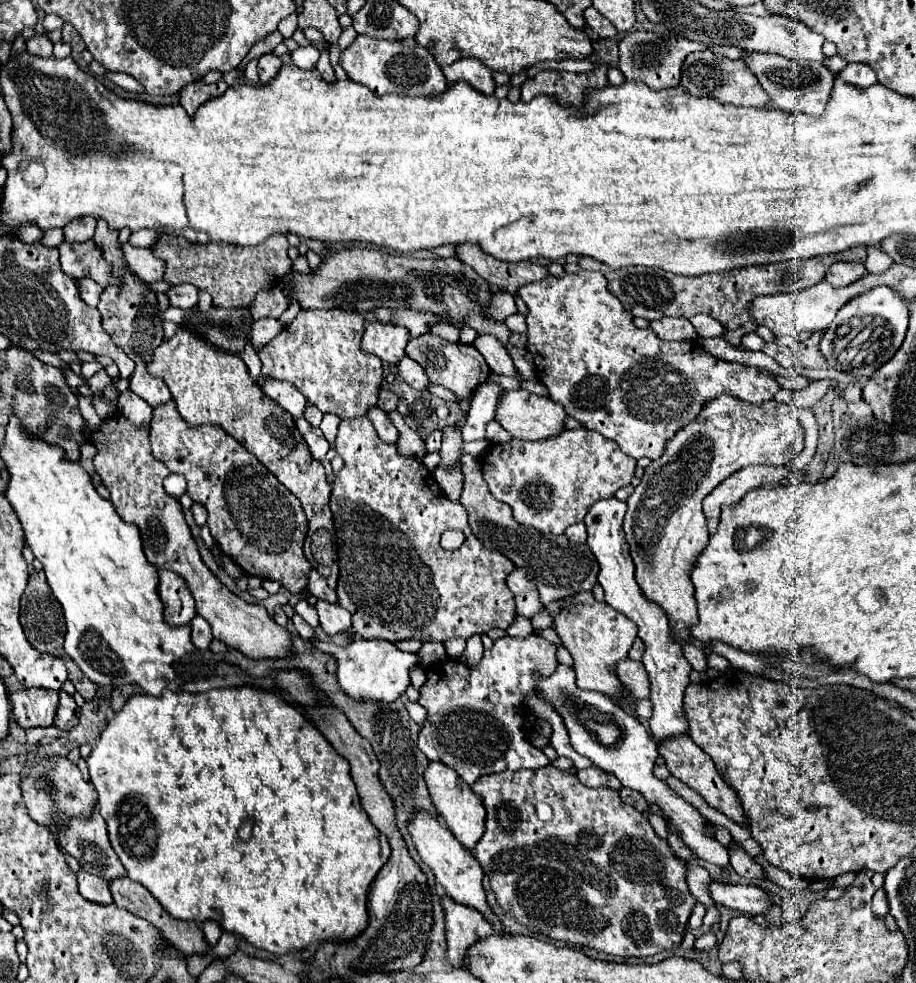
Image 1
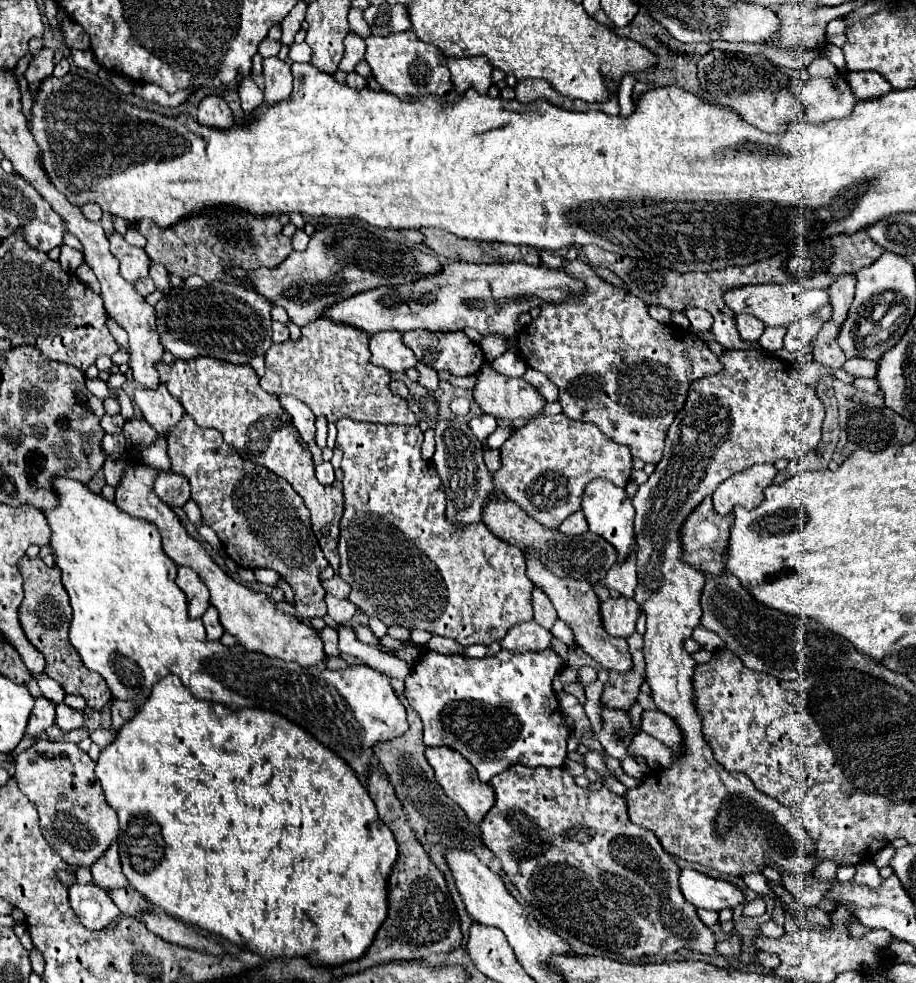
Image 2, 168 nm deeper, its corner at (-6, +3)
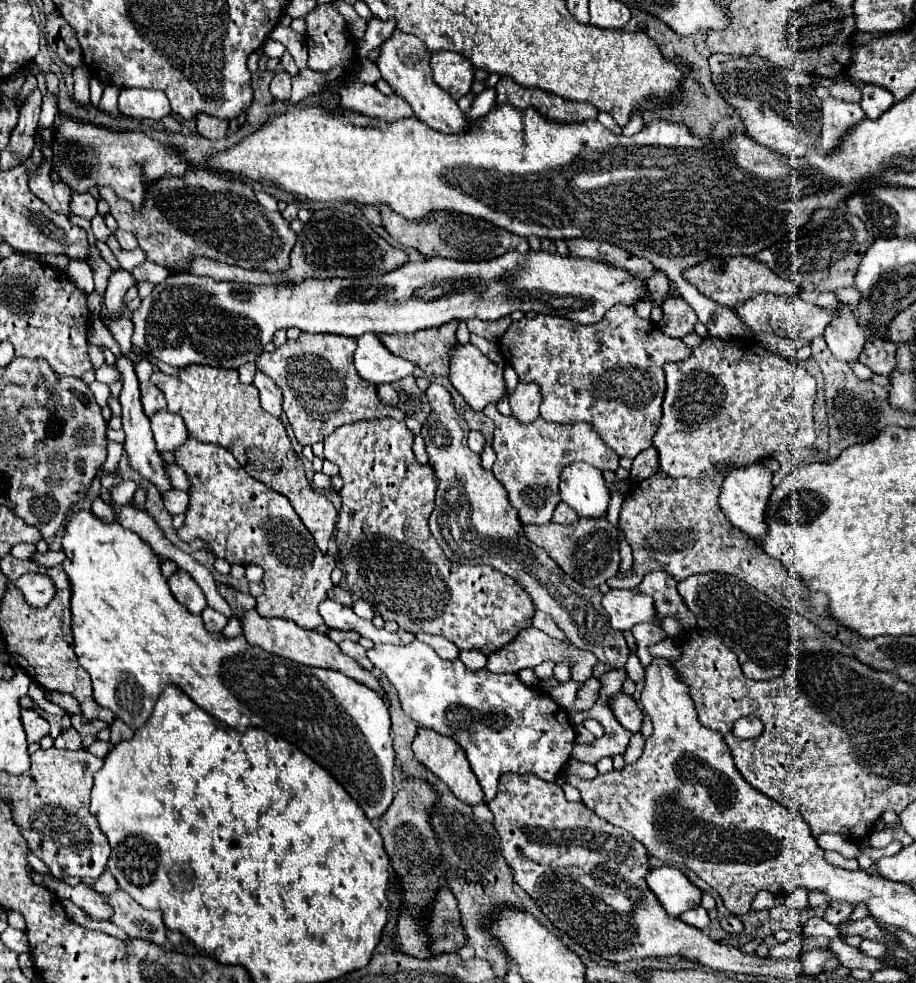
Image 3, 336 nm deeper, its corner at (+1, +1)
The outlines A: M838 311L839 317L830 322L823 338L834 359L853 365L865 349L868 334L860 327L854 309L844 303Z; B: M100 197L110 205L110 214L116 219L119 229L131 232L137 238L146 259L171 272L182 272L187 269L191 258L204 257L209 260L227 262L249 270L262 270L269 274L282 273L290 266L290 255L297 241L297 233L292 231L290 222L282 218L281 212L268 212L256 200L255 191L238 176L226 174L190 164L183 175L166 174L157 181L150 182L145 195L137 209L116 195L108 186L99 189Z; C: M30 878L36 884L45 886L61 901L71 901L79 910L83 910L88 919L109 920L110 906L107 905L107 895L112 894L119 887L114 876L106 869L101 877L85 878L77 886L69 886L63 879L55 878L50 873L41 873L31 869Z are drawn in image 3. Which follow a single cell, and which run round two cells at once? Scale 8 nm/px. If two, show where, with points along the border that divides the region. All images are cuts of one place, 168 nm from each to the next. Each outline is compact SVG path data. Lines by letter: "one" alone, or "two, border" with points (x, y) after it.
A: one
B: one
C: two, border (83, 883), (95, 892), (106, 895)

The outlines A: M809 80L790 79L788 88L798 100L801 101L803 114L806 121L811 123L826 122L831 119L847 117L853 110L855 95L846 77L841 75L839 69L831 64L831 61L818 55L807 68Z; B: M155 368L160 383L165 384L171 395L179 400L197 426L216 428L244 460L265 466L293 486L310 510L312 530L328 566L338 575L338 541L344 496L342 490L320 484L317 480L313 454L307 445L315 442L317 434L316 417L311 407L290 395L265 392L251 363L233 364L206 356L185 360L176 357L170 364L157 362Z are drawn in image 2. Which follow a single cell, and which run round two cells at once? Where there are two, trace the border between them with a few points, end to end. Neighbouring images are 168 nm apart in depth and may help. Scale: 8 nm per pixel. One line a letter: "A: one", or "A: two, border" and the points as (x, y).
A: one
B: two, border (278, 395), (280, 406), (290, 416), (293, 426), (306, 444)

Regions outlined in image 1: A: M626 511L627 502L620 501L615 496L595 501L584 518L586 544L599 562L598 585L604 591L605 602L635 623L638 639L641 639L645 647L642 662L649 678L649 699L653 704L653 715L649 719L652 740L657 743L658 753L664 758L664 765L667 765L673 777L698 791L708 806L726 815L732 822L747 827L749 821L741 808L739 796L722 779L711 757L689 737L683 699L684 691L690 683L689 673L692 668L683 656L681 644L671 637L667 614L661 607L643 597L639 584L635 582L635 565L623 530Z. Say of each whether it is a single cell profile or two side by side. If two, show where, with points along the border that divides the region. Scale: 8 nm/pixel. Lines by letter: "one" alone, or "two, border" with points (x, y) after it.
A: two, border (687, 734), (679, 733), (657, 743)

